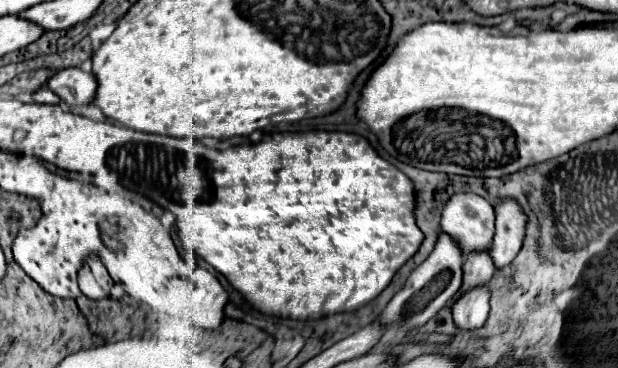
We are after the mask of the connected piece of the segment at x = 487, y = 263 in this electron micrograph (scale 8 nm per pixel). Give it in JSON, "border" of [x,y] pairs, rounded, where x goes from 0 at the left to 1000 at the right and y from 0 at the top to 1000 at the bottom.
{"border":[[[790,674],[783,685],[764,685],[764,696],[754,696],[751,707],[751,772],[744,793],[764,783],[764,777],[780,777],[790,772],[796,745],[803,739],[796,701],[790,696]]]}

